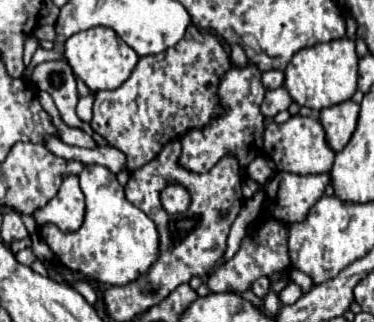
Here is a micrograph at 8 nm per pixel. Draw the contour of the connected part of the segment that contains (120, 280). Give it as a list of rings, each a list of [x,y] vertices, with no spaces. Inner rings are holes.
[[[89,164],[79,174],[81,190],[85,194],[85,220],[75,232],[61,232],[53,224],[39,226],[41,240],[51,248],[55,258],[89,280],[113,286],[125,286],[145,274],[149,266],[157,260],[159,234],[149,216],[137,206],[127,202],[123,186],[117,182],[117,176],[105,166]]]

